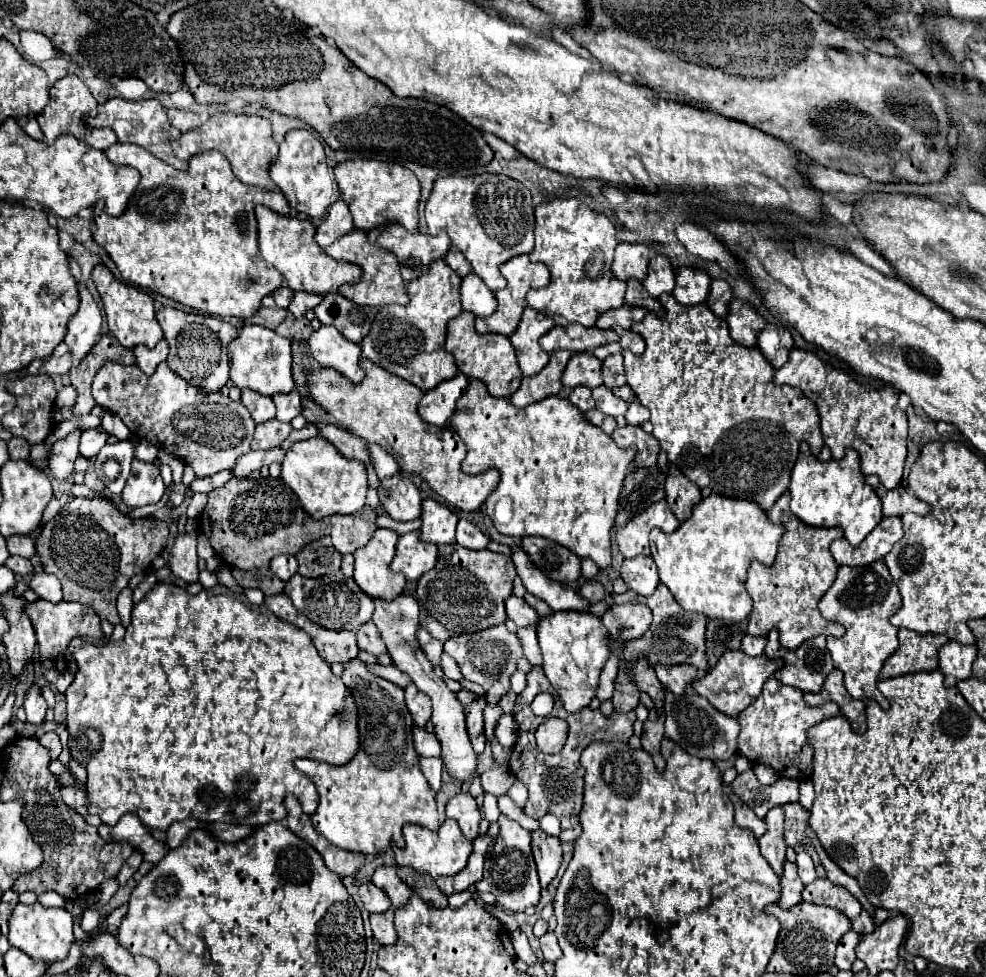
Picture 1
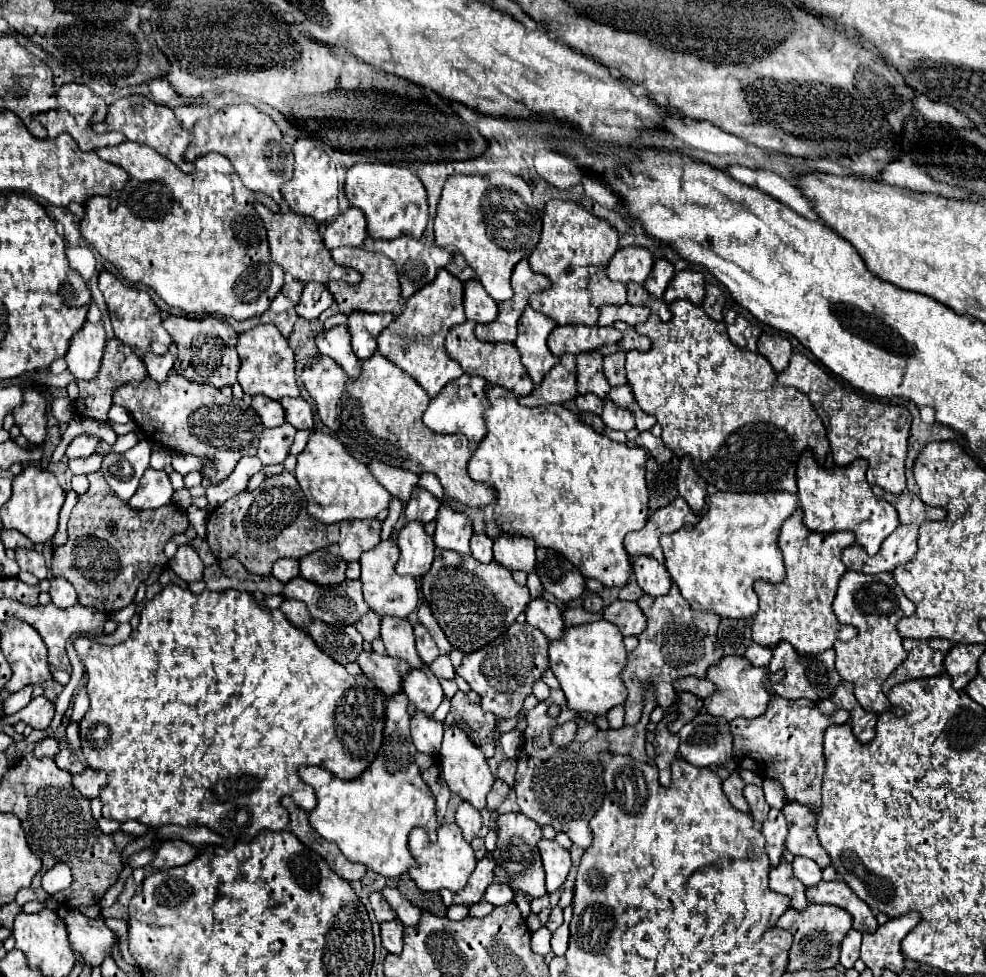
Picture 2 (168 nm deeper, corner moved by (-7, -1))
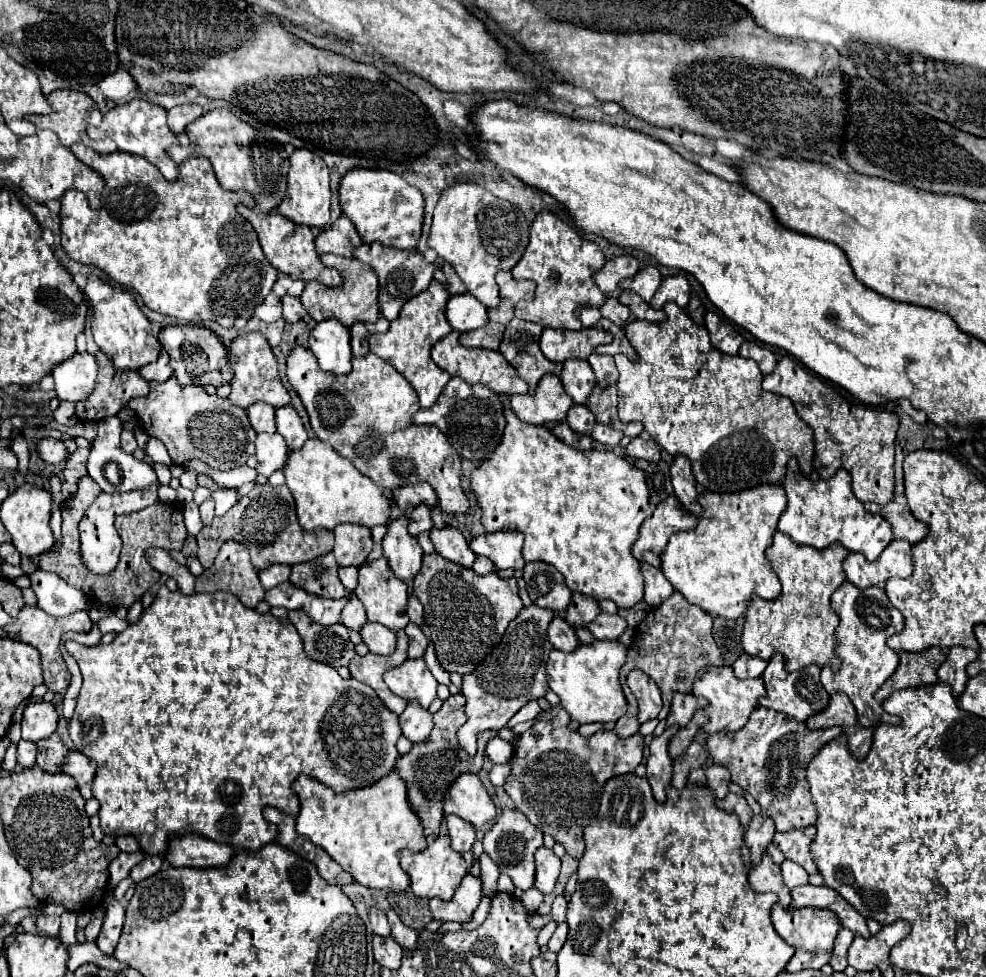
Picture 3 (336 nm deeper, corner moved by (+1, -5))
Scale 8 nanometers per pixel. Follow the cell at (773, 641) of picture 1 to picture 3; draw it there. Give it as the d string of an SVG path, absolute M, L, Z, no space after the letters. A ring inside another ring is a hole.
M775 653L771 659L769 659L769 665L767 669L763 671L763 681L765 681L765 689L767 689L767 697L763 697L759 701L761 707L767 707L767 709L773 709L773 711L779 711L779 713L785 713L787 717L799 721L799 723L805 723L809 717L813 717L815 713L823 711L829 703L829 697L823 697L823 687L821 687L821 681L819 681L819 673L821 669L817 665L809 665L801 671L787 672L783 667L783 655L781 653Z

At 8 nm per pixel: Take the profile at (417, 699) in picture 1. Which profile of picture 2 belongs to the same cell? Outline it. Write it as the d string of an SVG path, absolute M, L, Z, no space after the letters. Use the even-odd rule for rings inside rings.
M425 665L425 669L411 669L405 675L403 691L407 693L407 697L415 705L415 709L429 717L443 701L443 689L439 685L439 679L429 671L427 665Z

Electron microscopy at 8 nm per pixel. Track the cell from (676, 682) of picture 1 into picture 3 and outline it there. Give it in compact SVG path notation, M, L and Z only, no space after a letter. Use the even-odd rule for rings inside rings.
M675 693L673 703L671 703L671 713L667 715L667 727L671 727L671 725L685 727L693 719L697 709L699 709L697 697L693 697L691 693L689 695Z

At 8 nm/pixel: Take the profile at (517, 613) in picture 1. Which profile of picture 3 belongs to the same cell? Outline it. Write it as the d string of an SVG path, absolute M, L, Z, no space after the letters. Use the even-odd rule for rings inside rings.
M559 615L555 617L555 621L551 621L547 635L549 635L549 641L553 643L553 647L559 651L575 651L581 645L575 629L569 623L565 623Z

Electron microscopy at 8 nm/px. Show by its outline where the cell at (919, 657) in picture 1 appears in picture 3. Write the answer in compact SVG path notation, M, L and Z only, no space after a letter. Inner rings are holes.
M939 647L925 649L921 653L899 653L899 667L875 693L877 701L883 703L893 691L899 689L937 683L937 669L941 667L943 661L945 661L945 653Z

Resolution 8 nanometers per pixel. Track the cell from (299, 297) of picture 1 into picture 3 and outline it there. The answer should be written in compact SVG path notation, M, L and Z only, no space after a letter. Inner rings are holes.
M283 297L283 319L287 323L295 323L307 315L307 311L301 307L301 301L297 297Z

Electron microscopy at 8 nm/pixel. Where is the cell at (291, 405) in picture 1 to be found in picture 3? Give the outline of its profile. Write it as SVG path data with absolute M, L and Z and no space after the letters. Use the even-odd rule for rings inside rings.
M287 405L287 407L277 409L275 417L277 417L277 433L287 441L287 447L291 451L303 447L303 443L307 441L307 431L305 431L297 411L291 405Z

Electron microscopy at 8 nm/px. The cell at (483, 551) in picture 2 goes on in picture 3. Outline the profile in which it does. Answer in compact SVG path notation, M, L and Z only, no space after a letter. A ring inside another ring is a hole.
M477 557L473 569L475 569L479 575L487 575L487 573L495 571L495 563L493 563L489 557Z

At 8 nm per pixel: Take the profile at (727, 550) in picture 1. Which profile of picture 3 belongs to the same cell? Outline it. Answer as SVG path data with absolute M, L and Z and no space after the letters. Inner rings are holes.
M779 483L757 485L737 493L705 491L697 497L703 515L695 531L675 533L661 555L661 571L685 599L707 613L735 620L745 615L753 593L773 600L781 593L781 583L773 573L765 551L773 543L777 517L787 505ZM727 611L727 613L719 613Z

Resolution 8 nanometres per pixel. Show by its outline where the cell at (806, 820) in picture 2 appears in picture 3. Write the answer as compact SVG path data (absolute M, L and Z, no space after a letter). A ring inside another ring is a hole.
M815 827L809 829L801 829L801 831L793 831L793 833L775 833L773 843L783 851L783 855L789 861L799 863L801 867L807 869L807 873L815 873L817 865L811 859L809 853L809 845L815 839Z

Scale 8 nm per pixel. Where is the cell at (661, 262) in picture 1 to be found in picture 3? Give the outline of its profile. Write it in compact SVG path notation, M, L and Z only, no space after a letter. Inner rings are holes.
M645 267L637 275L633 275L631 279L621 281L619 287L635 291L641 297L645 297L645 301L651 301L651 297L655 295L659 285L661 285L661 273L657 271L657 267Z

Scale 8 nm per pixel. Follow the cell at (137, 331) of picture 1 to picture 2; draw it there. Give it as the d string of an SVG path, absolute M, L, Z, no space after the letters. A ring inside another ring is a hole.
M101 271L99 289L101 289L101 293L107 301L109 315L111 315L111 325L113 325L115 337L119 341L129 345L133 349L133 353L137 353L139 357L143 357L143 353L155 353L155 355L167 353L167 347L171 343L171 335L163 329L159 307L153 303L153 299L149 297L147 291L125 285L123 281L119 281L109 271Z

